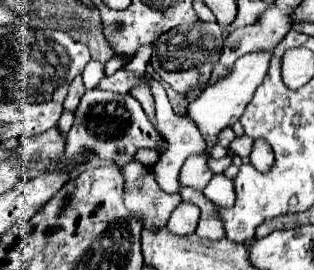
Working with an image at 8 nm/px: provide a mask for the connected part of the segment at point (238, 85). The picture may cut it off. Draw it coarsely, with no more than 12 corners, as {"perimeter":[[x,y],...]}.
{"perimeter":[[248,52],[188,104],[208,148],[242,116],[272,52]]}

